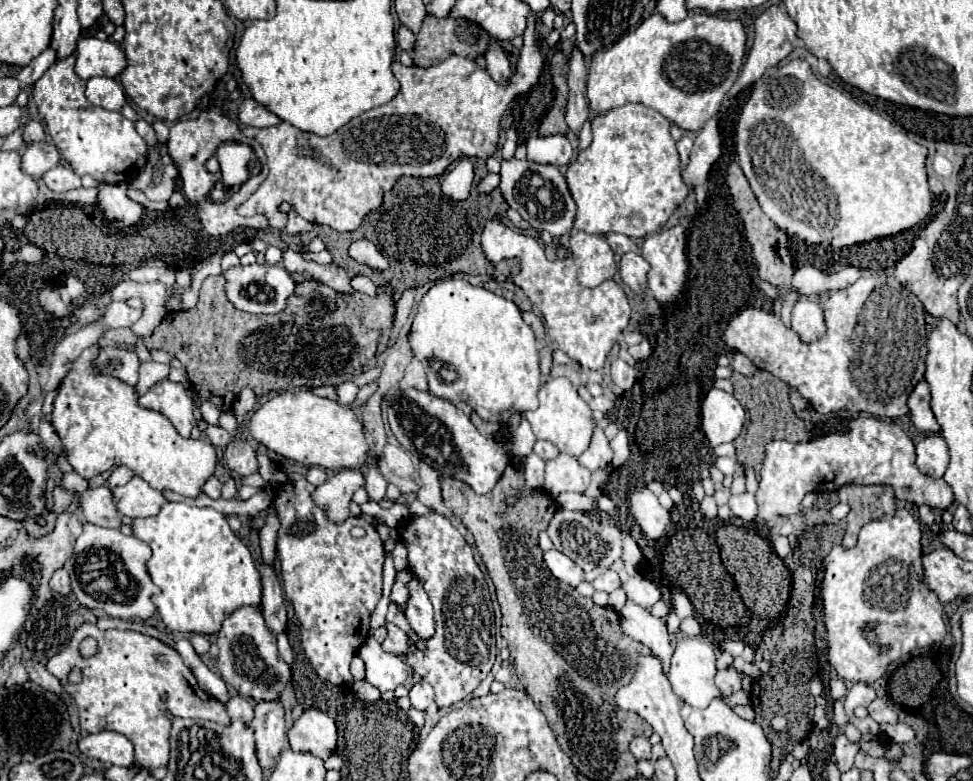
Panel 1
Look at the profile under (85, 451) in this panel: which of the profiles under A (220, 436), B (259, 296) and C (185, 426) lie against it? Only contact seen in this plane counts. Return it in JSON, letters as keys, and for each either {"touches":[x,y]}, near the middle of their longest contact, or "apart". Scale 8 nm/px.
{"A":{"touches":[211,442]},"B":"apart","C":{"touches":[157,410]}}

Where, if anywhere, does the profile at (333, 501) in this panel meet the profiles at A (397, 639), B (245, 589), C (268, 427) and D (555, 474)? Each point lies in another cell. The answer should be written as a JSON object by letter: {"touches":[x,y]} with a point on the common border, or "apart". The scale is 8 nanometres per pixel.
{"A":"apart","B":"apart","C":{"touches":[346,468]},"D":"apart"}

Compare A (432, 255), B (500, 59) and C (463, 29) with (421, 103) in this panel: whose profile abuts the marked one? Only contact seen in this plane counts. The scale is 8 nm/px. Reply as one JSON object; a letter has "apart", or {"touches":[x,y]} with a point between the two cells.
{"A":{"touches":[378,208]},"B":{"touches":[500,82]},"C":{"touches":[443,60]}}

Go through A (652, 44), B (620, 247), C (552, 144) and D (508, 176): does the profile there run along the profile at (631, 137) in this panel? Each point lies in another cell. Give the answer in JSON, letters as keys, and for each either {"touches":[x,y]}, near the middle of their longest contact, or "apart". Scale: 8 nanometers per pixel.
{"A":{"touches":[637,103]},"B":{"touches":[618,233]},"C":{"touches":[571,161]},"D":{"touches":[571,196]}}

